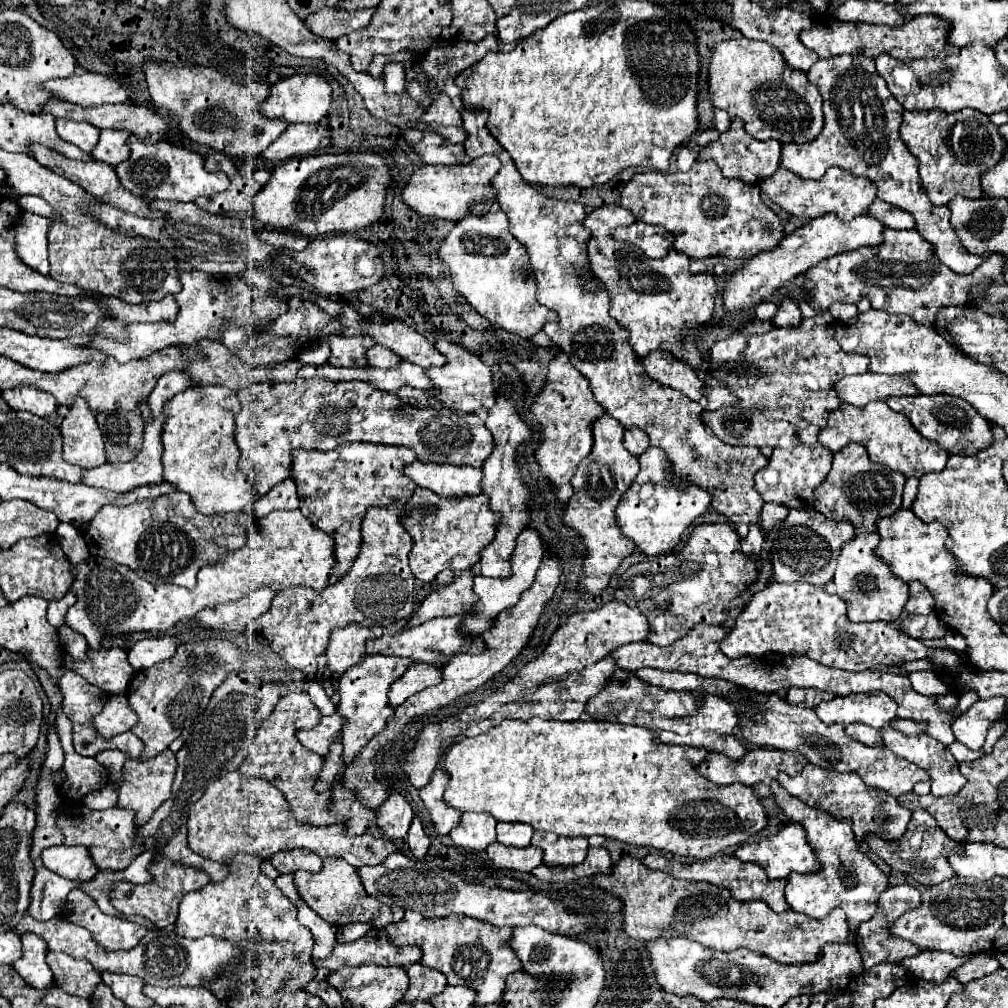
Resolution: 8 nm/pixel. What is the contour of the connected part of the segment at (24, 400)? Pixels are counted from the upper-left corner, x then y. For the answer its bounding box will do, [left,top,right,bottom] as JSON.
[1,386,59,418]

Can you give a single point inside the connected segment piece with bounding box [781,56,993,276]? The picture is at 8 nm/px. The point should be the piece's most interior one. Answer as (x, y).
(861, 132)

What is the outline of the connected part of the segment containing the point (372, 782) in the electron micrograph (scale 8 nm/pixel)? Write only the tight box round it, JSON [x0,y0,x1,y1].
[345,746,387,812]

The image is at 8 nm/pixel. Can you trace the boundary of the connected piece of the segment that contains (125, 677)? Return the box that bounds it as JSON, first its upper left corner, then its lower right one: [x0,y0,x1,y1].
[63,648,135,696]

